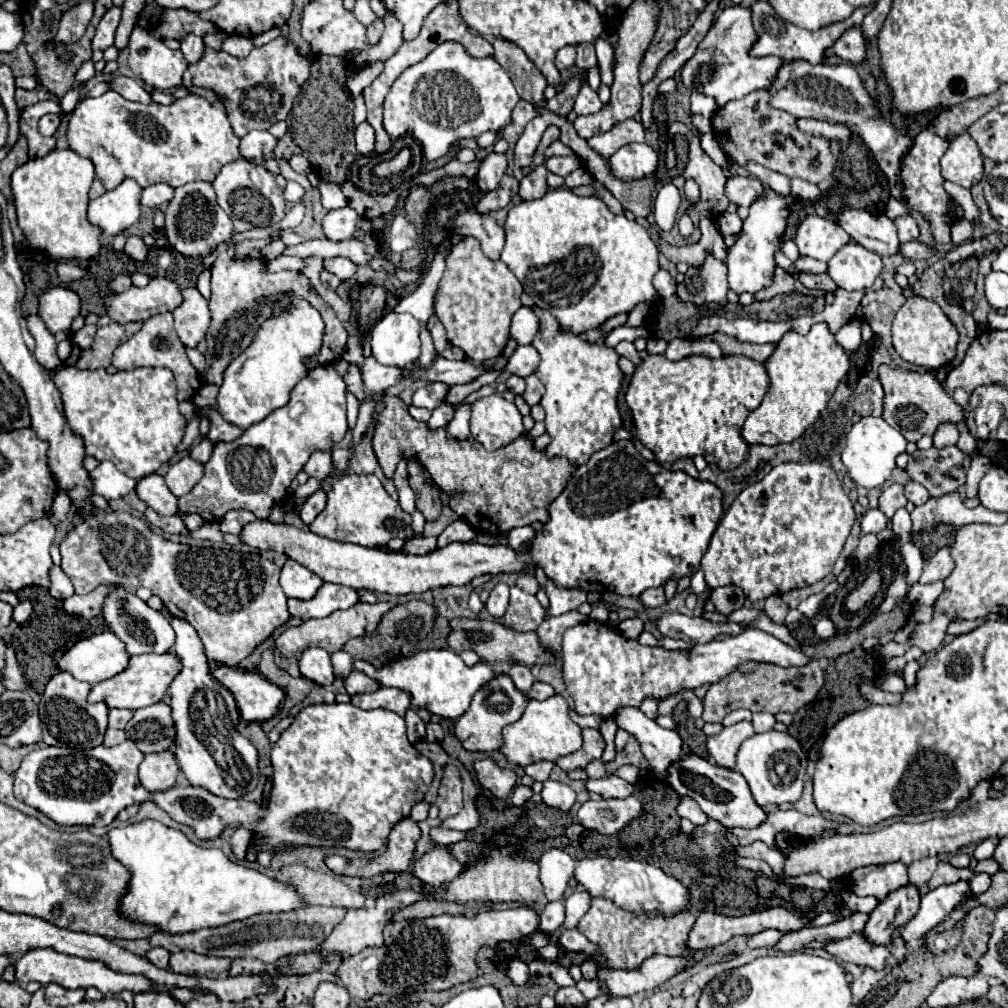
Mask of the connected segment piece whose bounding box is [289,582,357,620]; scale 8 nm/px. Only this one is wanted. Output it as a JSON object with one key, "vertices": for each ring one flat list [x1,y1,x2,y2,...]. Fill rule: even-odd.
{"vertices":[[323,584,319,594,313,600,289,600,289,612,301,620,323,618,339,608,349,608,357,602,357,592,339,584]]}

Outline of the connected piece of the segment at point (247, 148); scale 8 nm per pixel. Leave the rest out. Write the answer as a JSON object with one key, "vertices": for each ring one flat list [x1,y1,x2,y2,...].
{"vertices":[[251,130,247,136,241,138,241,156,253,162,261,162,267,154,267,158,273,158,273,148,277,146,277,138,273,138,267,130]]}

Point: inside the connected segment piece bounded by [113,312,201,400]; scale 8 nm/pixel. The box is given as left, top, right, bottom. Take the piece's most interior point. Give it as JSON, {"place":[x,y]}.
{"place":[156,344]}

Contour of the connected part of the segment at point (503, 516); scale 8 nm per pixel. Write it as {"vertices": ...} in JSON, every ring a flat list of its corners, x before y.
{"vertices":[[391,398,377,414,371,444,387,478,393,478,401,460,417,456,431,474,431,480,449,494,449,508,479,532,483,520,485,532,493,536,505,536,513,528,531,526,533,522,545,524,545,520,549,520,549,504,563,492,575,470,571,460,545,456,543,450,533,446,533,438,527,434,521,434,517,440,497,450,485,450,471,438,451,438,447,426,429,428,427,422,413,420,401,398]]}

